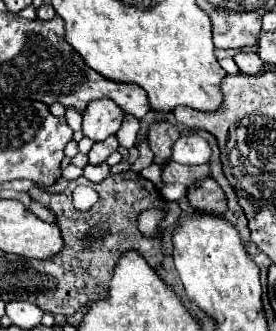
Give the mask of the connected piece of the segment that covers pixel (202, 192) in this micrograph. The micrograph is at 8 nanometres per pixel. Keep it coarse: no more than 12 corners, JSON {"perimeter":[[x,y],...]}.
{"perimeter":[[212,178],[190,186],[190,208],[212,216],[228,212],[226,194]]}

